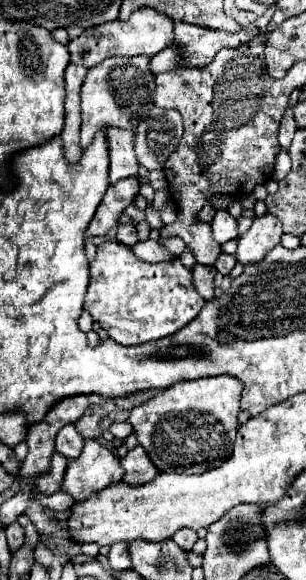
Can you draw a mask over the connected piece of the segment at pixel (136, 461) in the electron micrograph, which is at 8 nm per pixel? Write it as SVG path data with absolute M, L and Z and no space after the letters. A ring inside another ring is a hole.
M135 446L133 450L129 450L121 458L121 466L125 468L123 480L127 484L149 482L149 480L153 480L159 474L159 470L153 466L153 462L149 462L149 456L145 454L143 446Z

